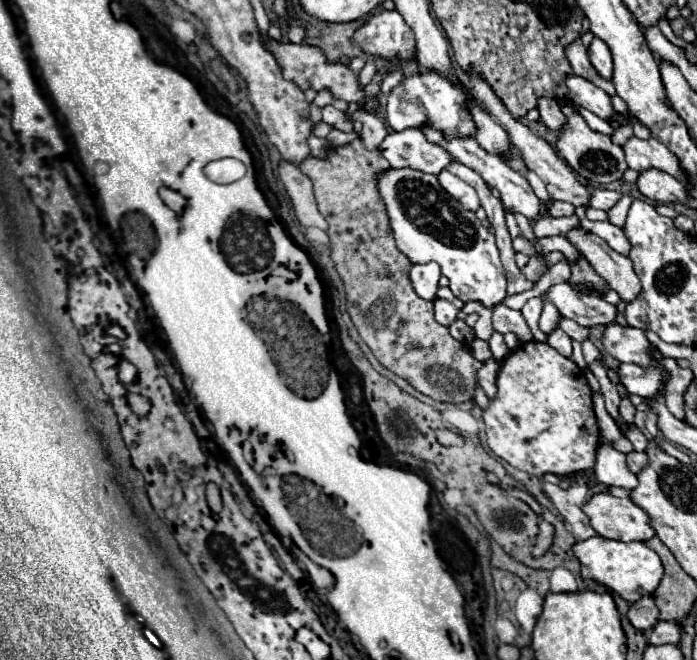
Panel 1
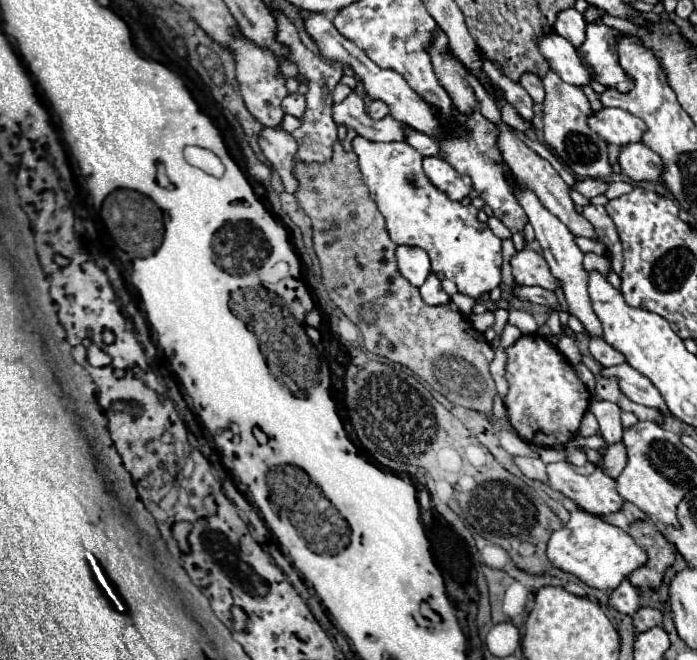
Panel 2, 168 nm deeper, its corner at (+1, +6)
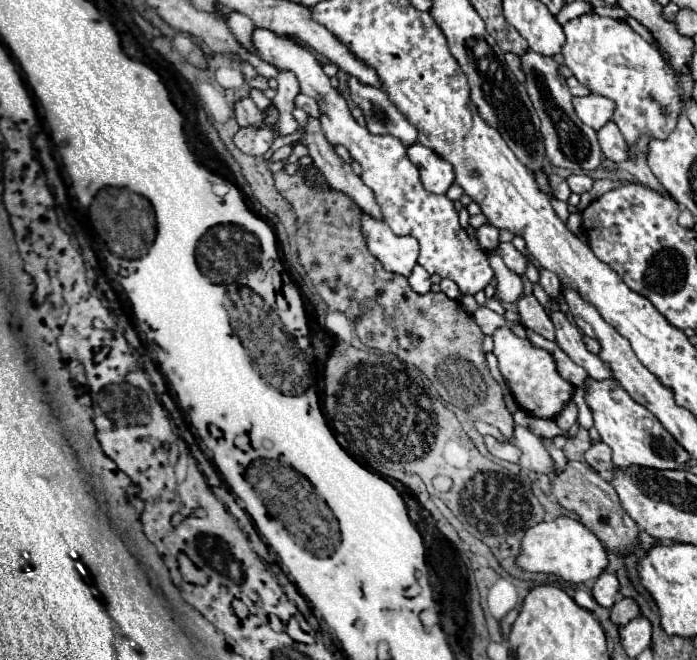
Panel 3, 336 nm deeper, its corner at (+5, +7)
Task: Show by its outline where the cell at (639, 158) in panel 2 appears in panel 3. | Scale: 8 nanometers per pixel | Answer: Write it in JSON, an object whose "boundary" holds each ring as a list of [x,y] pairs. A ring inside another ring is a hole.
{"boundary":[[[607,122],[605,126],[601,126],[597,130],[597,138],[599,138],[599,146],[603,150],[603,154],[613,160],[613,162],[621,162],[621,160],[629,160],[629,146],[623,140],[619,128],[615,126],[615,122]]]}

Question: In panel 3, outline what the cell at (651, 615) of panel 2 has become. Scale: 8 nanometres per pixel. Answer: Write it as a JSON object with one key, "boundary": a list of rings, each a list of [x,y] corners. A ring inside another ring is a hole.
{"boundary":[[[619,598],[611,610],[611,622],[617,626],[625,626],[629,620],[639,616],[639,606],[633,598]]]}

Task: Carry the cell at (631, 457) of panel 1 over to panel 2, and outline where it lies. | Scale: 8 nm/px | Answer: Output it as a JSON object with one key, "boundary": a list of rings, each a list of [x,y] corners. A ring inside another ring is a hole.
{"boundary":[[[615,443],[615,445],[607,447],[603,461],[605,461],[607,473],[611,477],[617,477],[623,471],[623,467],[627,465],[627,449],[623,447],[623,443]]]}

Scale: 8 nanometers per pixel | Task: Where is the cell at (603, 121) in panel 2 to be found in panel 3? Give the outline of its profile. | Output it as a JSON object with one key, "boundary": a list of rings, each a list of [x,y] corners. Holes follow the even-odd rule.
{"boundary":[[[595,94],[573,98],[573,106],[575,106],[577,116],[595,130],[599,130],[605,122],[609,122],[615,110],[615,104],[609,98],[595,96]]]}

